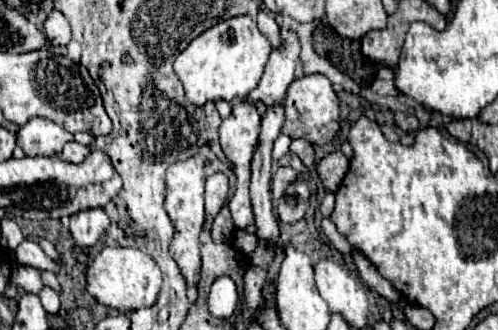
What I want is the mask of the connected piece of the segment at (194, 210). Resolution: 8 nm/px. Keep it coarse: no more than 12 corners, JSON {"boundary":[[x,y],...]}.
{"boundary":[[203,146],[167,168],[171,256],[199,282],[203,188],[229,168]]}

